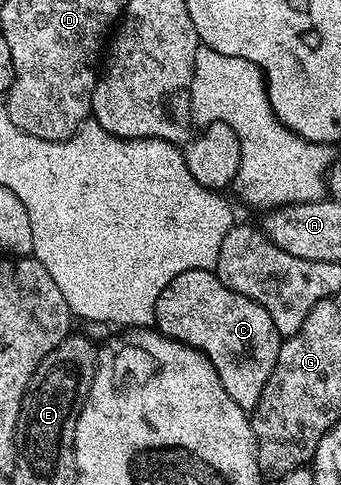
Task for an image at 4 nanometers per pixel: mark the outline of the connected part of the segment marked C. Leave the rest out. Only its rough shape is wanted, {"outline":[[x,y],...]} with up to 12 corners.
{"outline":[[211,269],[158,295],[155,328],[214,363],[255,409],[282,340],[270,311]]}

